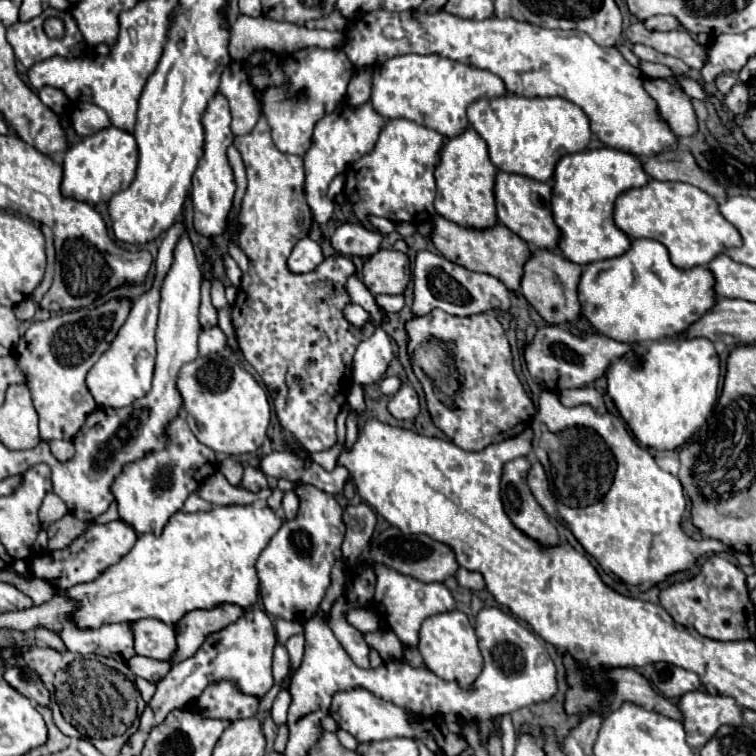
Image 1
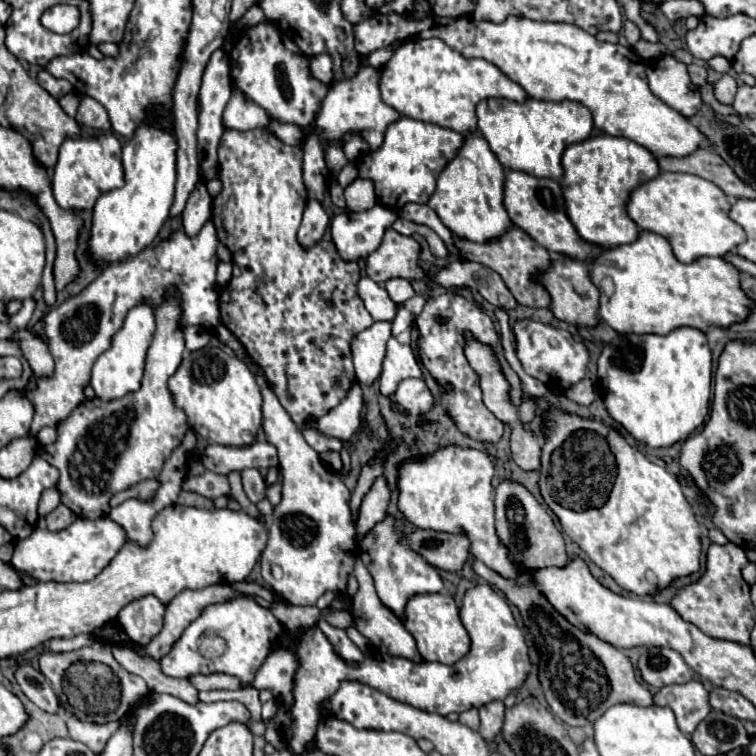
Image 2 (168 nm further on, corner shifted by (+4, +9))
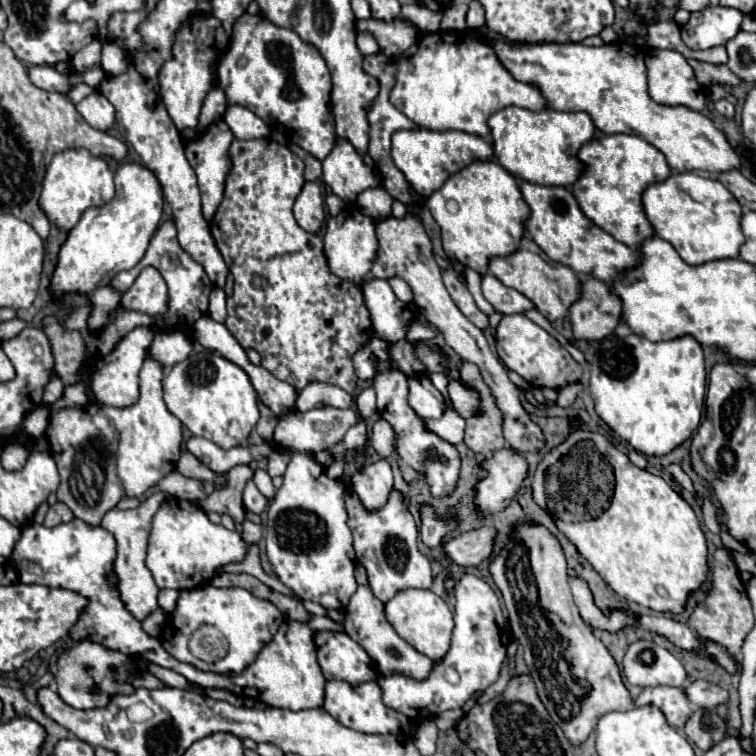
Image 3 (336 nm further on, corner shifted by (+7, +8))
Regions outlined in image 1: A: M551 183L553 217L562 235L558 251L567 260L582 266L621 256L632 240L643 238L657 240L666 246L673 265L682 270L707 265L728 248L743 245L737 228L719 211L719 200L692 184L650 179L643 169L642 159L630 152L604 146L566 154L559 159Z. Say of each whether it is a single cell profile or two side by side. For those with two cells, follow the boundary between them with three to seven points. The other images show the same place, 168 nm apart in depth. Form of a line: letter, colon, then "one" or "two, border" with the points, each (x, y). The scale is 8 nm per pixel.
A: two, border (650, 180), (639, 187), (627, 189), (614, 202), (613, 220), (632, 239)

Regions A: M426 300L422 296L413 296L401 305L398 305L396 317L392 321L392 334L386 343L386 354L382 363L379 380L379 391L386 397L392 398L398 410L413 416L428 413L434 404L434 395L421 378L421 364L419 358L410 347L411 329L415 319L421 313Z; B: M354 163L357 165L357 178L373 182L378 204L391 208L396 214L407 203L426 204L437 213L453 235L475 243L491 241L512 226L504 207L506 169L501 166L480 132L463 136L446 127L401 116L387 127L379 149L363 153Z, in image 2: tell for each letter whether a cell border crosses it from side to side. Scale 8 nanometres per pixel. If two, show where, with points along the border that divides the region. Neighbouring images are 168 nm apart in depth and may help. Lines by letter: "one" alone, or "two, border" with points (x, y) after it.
A: two, border (419, 378), (405, 378), (397, 385), (391, 395), (392, 397)
B: two, border (464, 136), (462, 145), (436, 177), (434, 190), (426, 204)

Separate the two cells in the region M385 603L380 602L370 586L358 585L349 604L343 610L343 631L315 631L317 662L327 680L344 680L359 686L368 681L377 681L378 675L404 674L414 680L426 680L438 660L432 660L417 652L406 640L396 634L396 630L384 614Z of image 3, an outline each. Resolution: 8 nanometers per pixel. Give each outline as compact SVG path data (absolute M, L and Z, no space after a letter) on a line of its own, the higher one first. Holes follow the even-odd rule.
M358 585L356 592L352 594L349 604L343 610L343 631L360 644L368 656L372 658L373 663L381 675L390 676L391 674L404 674L414 680L426 680L434 665L439 664L438 660L432 660L425 654L417 652L406 640L396 634L396 630L384 614L385 603L380 602L370 586Z
M315 631L317 662L327 680L344 680L359 686L377 681L379 670L364 648L344 631Z

